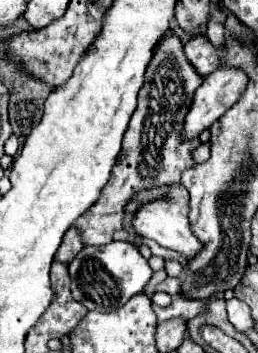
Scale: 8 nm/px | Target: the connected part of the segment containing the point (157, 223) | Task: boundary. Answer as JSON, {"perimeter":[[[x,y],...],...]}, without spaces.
{"perimeter":[[[176,185],[170,189],[170,193],[164,197],[164,199],[158,199],[150,205],[144,205],[138,209],[136,217],[134,217],[134,229],[138,235],[146,237],[146,239],[152,239],[156,241],[158,245],[166,247],[166,249],[172,249],[172,251],[178,251],[180,255],[192,259],[194,255],[198,255],[204,247],[204,243],[200,243],[200,239],[196,239],[196,235],[192,233],[192,227],[190,227],[190,219],[188,219],[188,213],[190,213],[190,205],[188,205],[188,191],[182,187],[182,185]]]}

